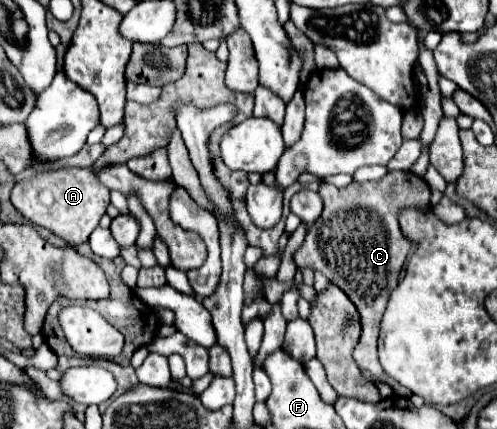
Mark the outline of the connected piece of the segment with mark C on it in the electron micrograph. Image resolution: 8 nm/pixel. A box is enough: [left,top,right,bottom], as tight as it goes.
[292,170,430,398]

